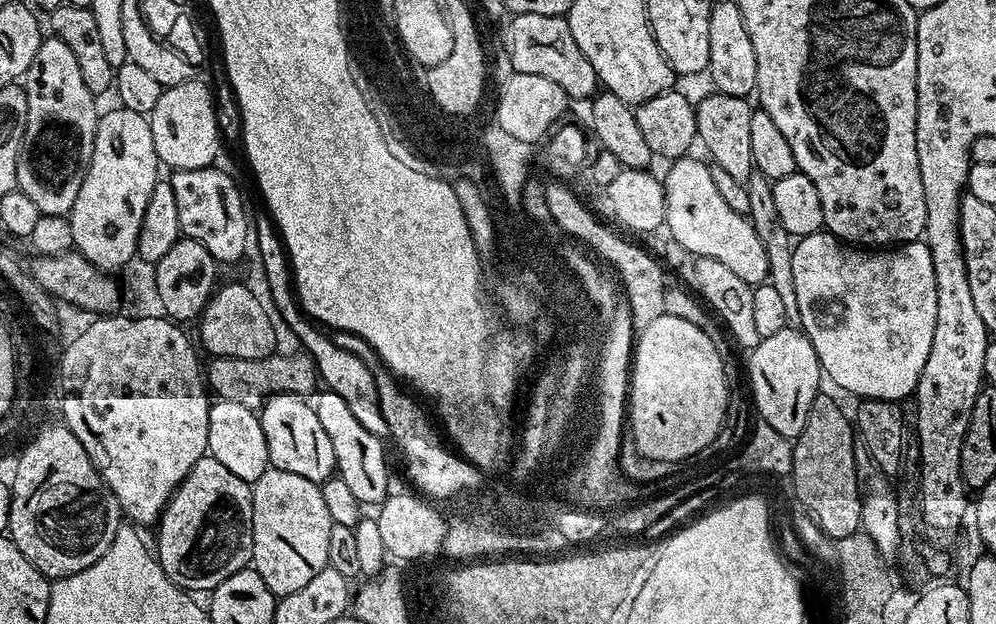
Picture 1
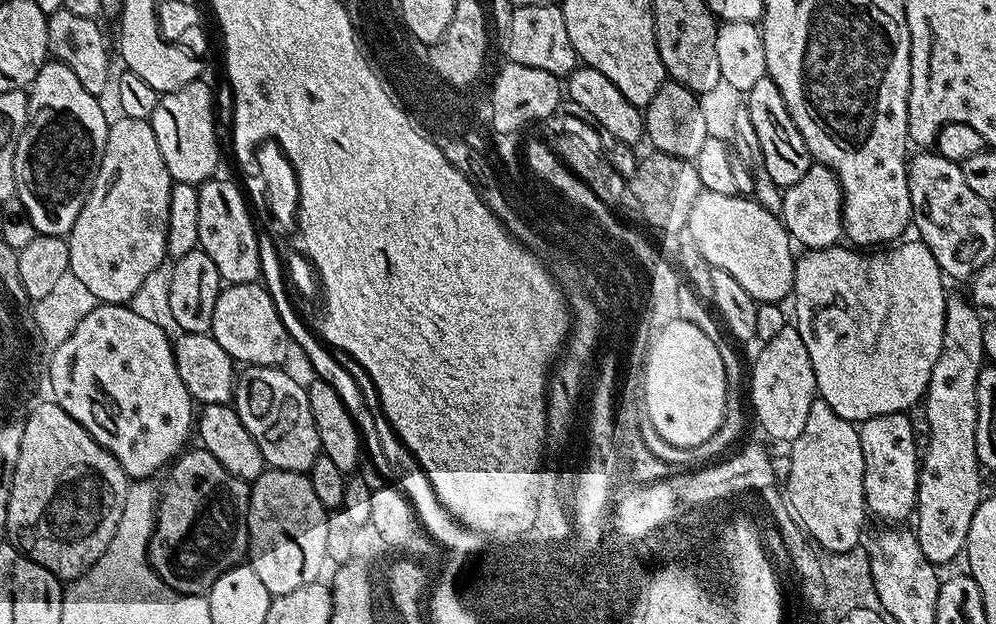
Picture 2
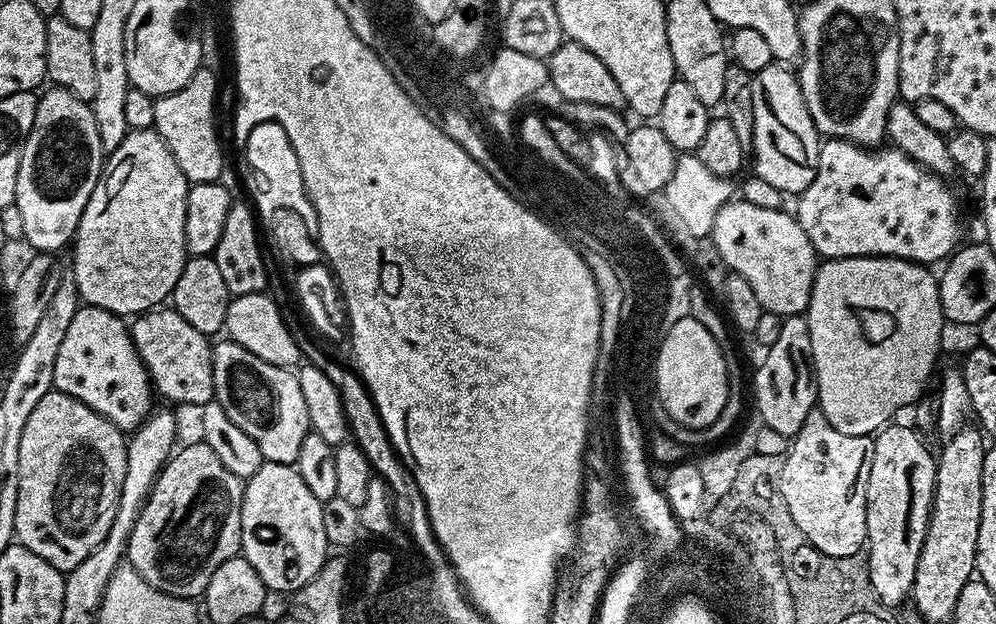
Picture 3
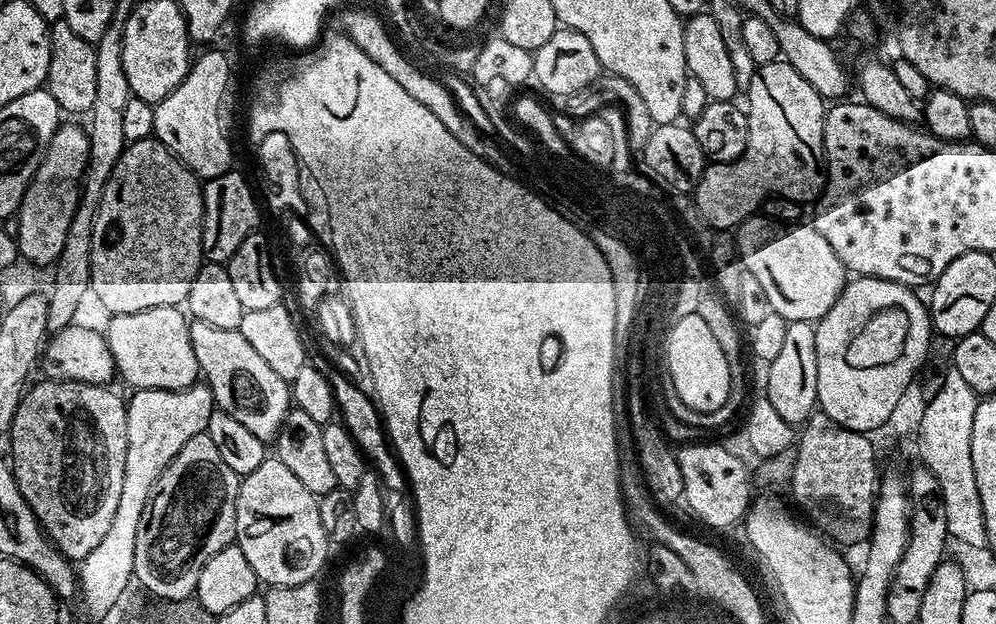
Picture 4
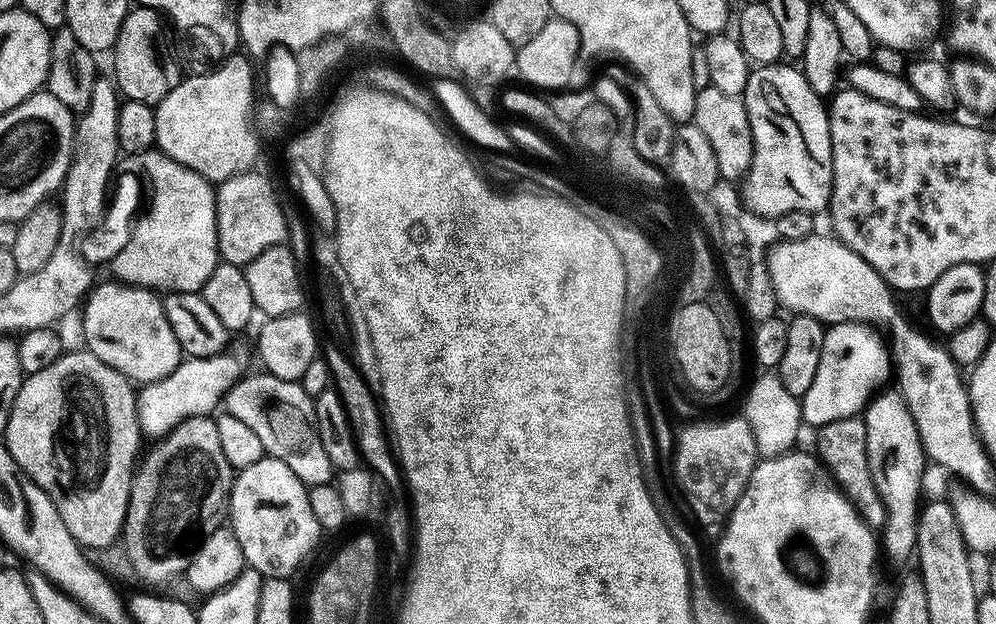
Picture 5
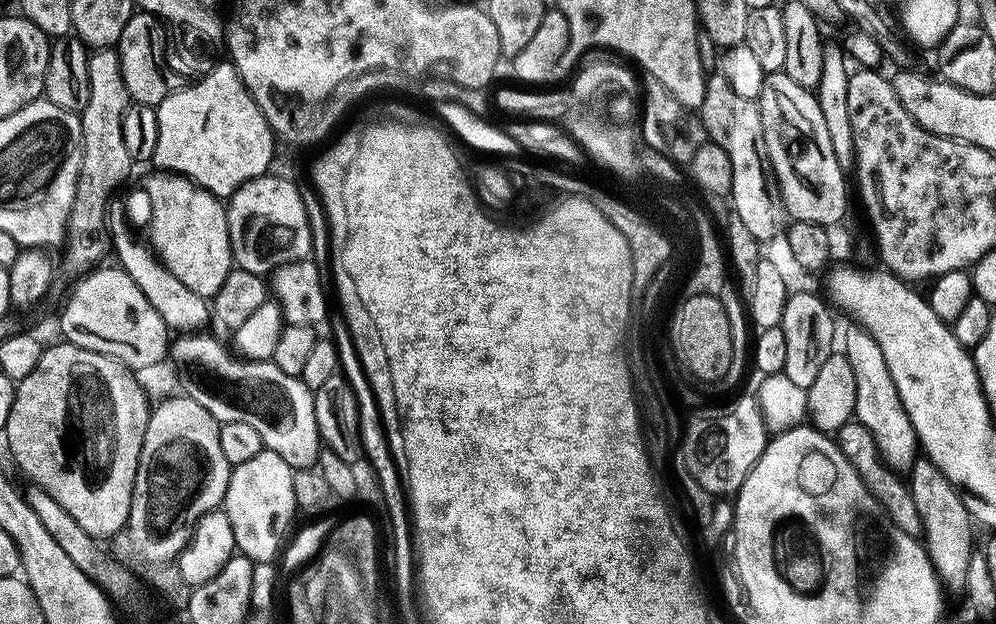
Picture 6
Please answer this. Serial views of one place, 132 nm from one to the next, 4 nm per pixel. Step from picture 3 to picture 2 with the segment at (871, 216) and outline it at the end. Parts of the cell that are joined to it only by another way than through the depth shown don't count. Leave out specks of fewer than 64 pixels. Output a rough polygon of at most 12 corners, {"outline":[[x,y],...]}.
{"outline":[[825,164],[783,189],[778,213],[801,249],[844,236],[844,195]]}

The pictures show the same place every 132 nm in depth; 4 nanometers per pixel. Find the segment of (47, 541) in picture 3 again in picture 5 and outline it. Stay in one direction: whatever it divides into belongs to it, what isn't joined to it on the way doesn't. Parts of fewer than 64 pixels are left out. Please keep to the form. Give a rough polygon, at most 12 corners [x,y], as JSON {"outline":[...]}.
{"outline":[[93,352],[25,375],[2,440],[90,550],[123,533],[142,433]]}

